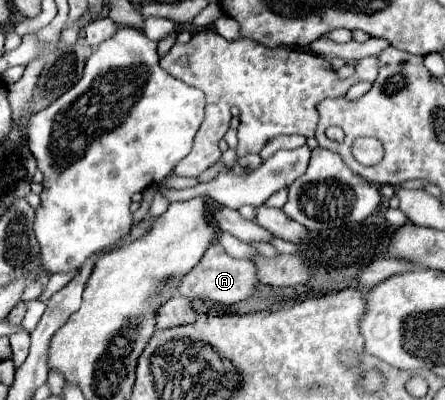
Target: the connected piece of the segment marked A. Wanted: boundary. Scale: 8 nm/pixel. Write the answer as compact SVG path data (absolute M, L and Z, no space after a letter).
M213 242L207 252L203 254L201 262L183 276L179 284L179 294L187 298L199 298L199 300L211 300L219 304L237 304L245 298L249 298L255 292L255 266L251 260L237 260L231 258L217 242Z

